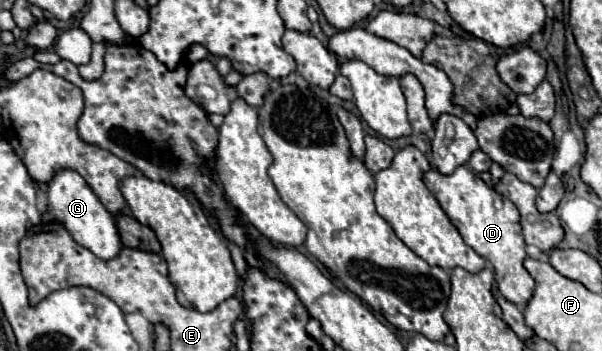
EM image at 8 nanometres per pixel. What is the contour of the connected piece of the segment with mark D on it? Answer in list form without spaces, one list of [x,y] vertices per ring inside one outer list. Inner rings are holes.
[[[457,167],[457,171],[453,175],[441,175],[439,171],[431,169],[429,173],[425,173],[423,181],[425,181],[427,189],[439,201],[439,205],[445,211],[445,215],[449,217],[449,221],[461,233],[463,241],[475,253],[479,253],[483,259],[487,259],[493,265],[501,295],[507,301],[511,301],[523,309],[533,295],[535,281],[523,267],[527,253],[525,253],[525,241],[523,241],[521,225],[519,225],[517,207],[511,201],[503,199],[493,187],[483,183],[467,167]]]

